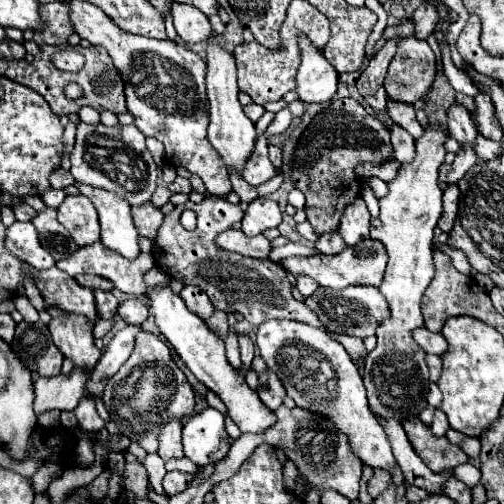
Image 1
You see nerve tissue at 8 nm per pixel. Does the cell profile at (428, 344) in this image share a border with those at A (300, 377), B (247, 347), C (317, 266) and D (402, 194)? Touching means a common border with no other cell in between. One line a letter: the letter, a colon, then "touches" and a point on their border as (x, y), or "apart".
A: apart
B: apart
C: apart
D: touches (415, 342)

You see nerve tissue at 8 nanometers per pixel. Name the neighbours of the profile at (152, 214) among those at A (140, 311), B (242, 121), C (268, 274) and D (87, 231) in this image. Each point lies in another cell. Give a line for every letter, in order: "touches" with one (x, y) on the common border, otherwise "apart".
A: apart
B: apart
C: touches (158, 227)
D: apart

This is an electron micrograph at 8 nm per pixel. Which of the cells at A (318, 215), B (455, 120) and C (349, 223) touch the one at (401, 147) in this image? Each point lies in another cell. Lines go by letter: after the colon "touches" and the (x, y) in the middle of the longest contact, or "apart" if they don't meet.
A: touches (391, 142)
B: apart
C: apart

